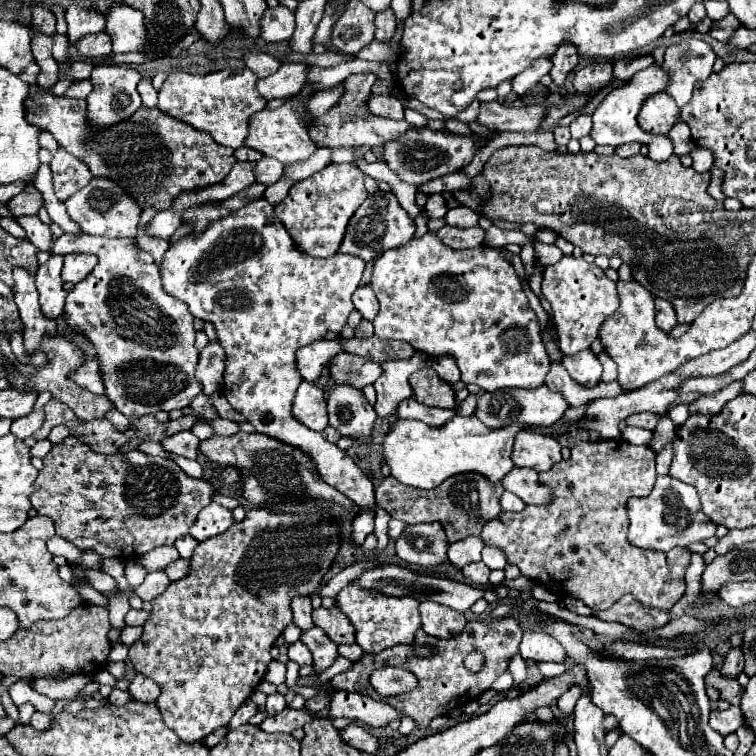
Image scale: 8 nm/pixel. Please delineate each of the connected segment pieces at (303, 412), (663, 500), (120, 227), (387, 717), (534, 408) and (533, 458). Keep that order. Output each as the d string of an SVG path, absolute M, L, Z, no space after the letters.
M303 382L293 400L293 416L315 432L323 432L329 426L325 392L313 382Z
M659 476L647 498L629 500L629 542L637 548L653 548L667 552L677 546L689 546L715 536L715 524L701 512L697 490L691 484L671 476Z
M91 178L87 186L77 190L71 198L65 200L69 218L81 228L85 234L95 236L109 236L109 238L123 238L123 236L137 236L139 218L141 218L141 204L135 202L117 182L109 178Z
M335 692L331 706L329 706L329 718L349 718L349 720L361 720L367 726L383 728L391 720L403 718L399 710L395 710L387 702L373 700L367 694L359 692Z
M541 386L535 390L513 388L513 390L485 392L477 402L475 416L489 428L503 428L503 426L509 426L511 422L529 422L529 424L539 424L539 426L551 426L563 418L567 408L569 408L569 404L565 402L565 398L561 394L549 390L547 386Z
M519 432L515 436L511 458L515 466L545 472L561 460L561 444L555 438L541 436L535 432Z

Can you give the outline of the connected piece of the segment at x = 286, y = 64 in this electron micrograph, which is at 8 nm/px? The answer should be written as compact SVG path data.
M283 60L279 70L267 78L261 78L257 82L259 86L259 92L267 98L267 100L273 100L273 98L291 98L295 96L305 80L307 80L307 74L309 74L309 64L303 64L303 62L289 62L289 60Z

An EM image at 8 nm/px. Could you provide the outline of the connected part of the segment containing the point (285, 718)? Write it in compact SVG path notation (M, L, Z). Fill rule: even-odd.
M285 708L277 716L265 718L259 728L265 730L265 732L285 732L285 734L291 734L295 728L303 728L307 722L311 722L313 716L315 714L311 714L309 710L291 710L291 708Z

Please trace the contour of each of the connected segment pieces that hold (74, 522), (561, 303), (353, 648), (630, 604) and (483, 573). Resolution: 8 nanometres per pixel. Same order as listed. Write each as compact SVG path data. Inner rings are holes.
M69 436L69 438L65 438L61 444L55 444L53 450L43 458L43 462L45 462L45 468L39 472L39 476L37 476L37 480L35 480L37 490L31 494L31 504L33 504L33 508L37 510L37 514L43 514L43 516L53 518L57 536L69 540L71 544L75 544L75 546L81 548L81 550L85 550L85 548L95 550L95 552L97 552L99 556L103 556L103 558L119 558L119 560L125 562L125 560L129 560L129 558L139 558L139 556L151 552L153 548L175 544L175 540L177 540L179 536L183 536L183 534L189 532L189 528L191 528L191 524L195 522L197 514L199 514L199 512L211 502L211 498L213 498L213 486L211 486L211 482L207 482L207 480L195 480L195 478L187 476L173 460L149 456L149 454L143 454L141 450L107 456L107 454L97 454L97 452L93 452L89 446L85 446L85 444L79 442L77 438Z
M563 256L557 264L545 268L543 296L553 306L553 316L559 332L559 348L563 354L575 354L589 348L597 338L601 322L605 322L605 318L615 312L615 306L619 306L615 282L611 282L595 264L573 256Z
M351 644L351 646L339 646L339 655L346 657L355 663L361 660L363 650L359 648L359 644Z
M625 594L611 608L601 610L593 616L597 616L599 620L605 620L605 622L619 622L637 632L651 632L651 630L663 628L665 624L671 622L669 610L657 610L657 608L653 610L653 608L641 606L633 594Z
M475 562L475 564L469 564L465 568L461 568L461 572L465 574L465 578L469 578L473 584L487 584L487 578L489 578L489 568L483 564L483 562Z

